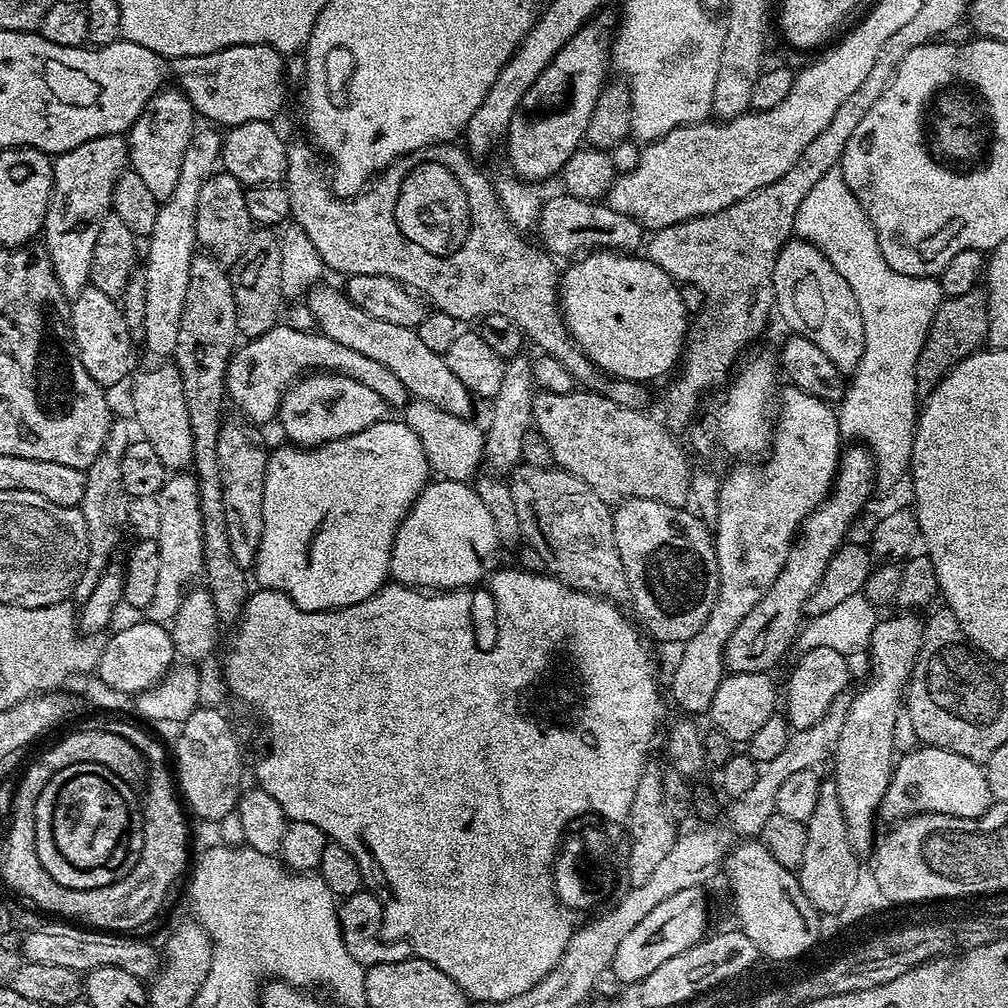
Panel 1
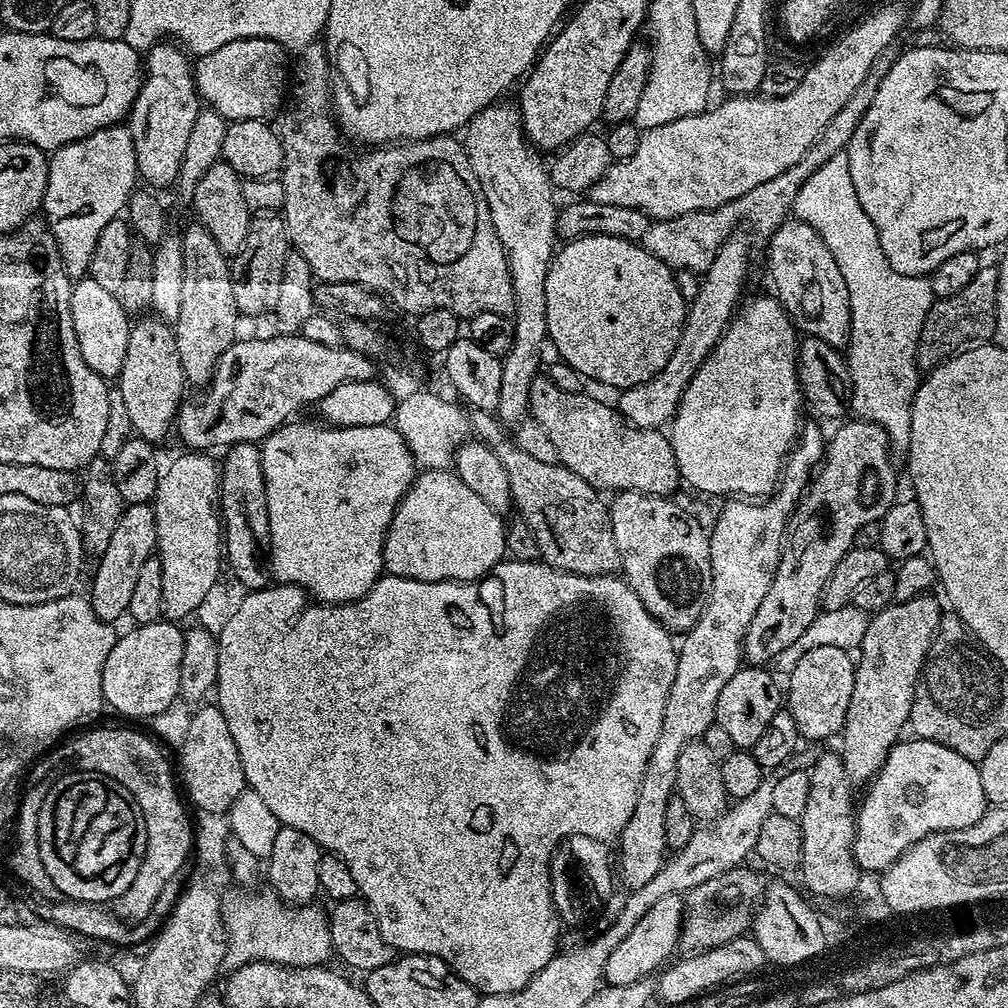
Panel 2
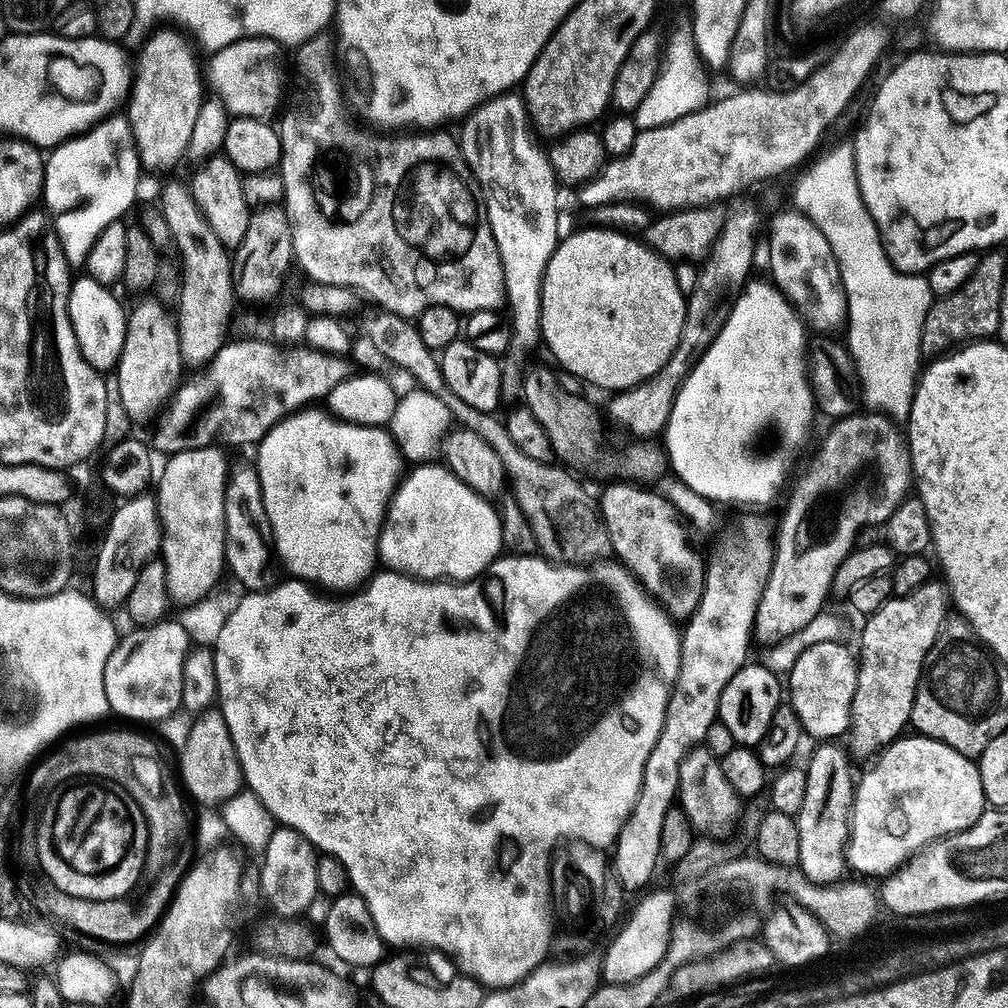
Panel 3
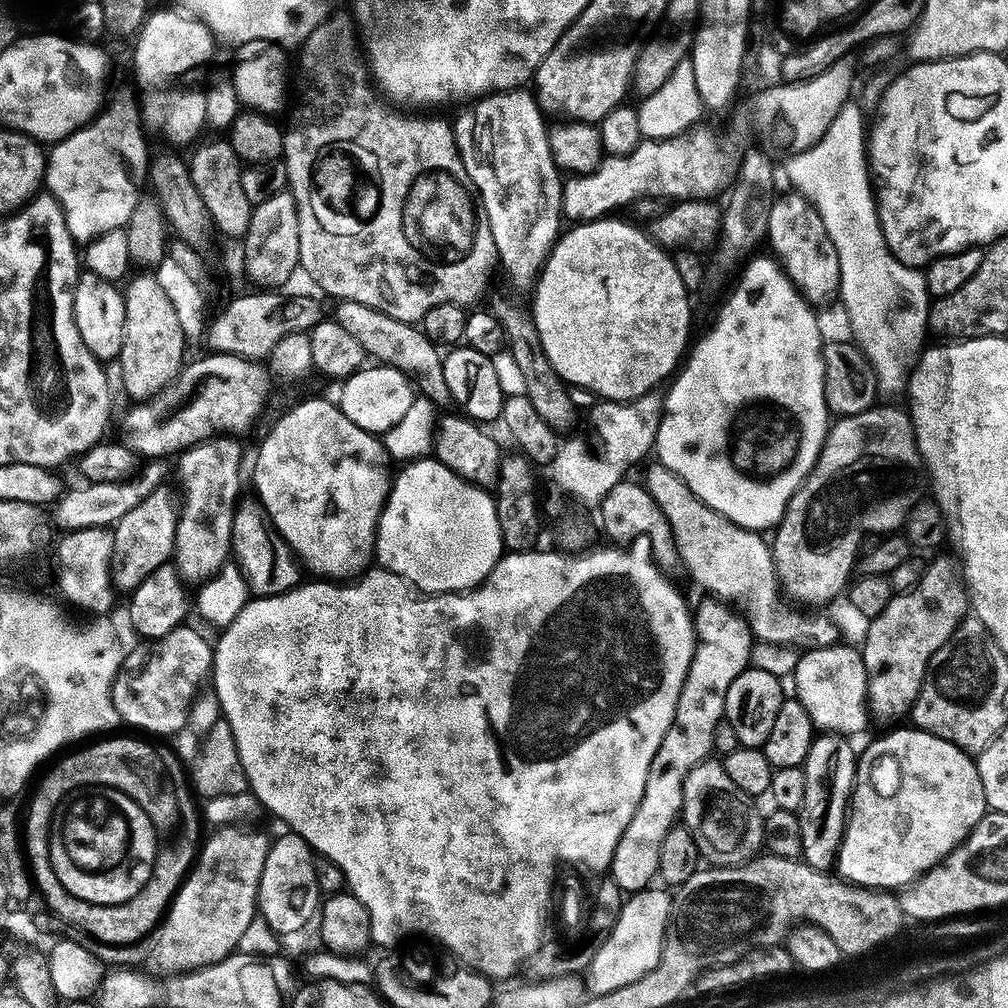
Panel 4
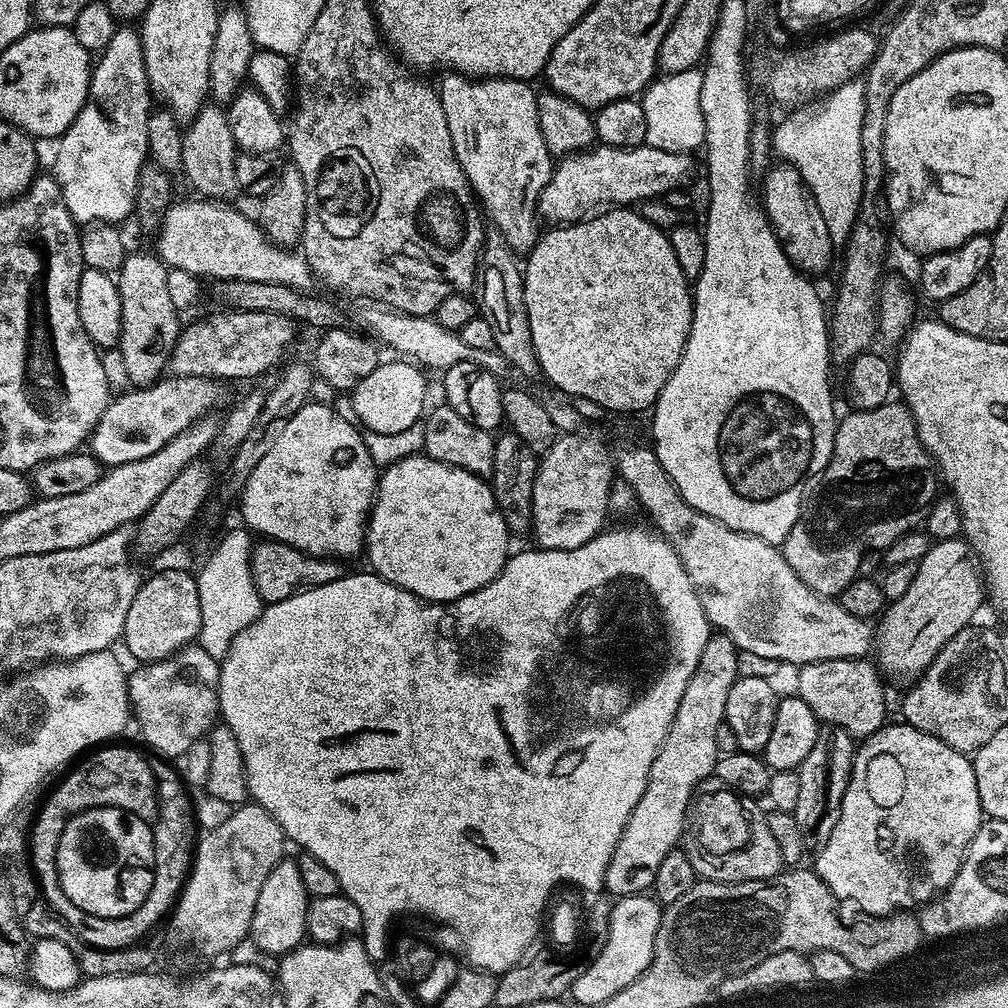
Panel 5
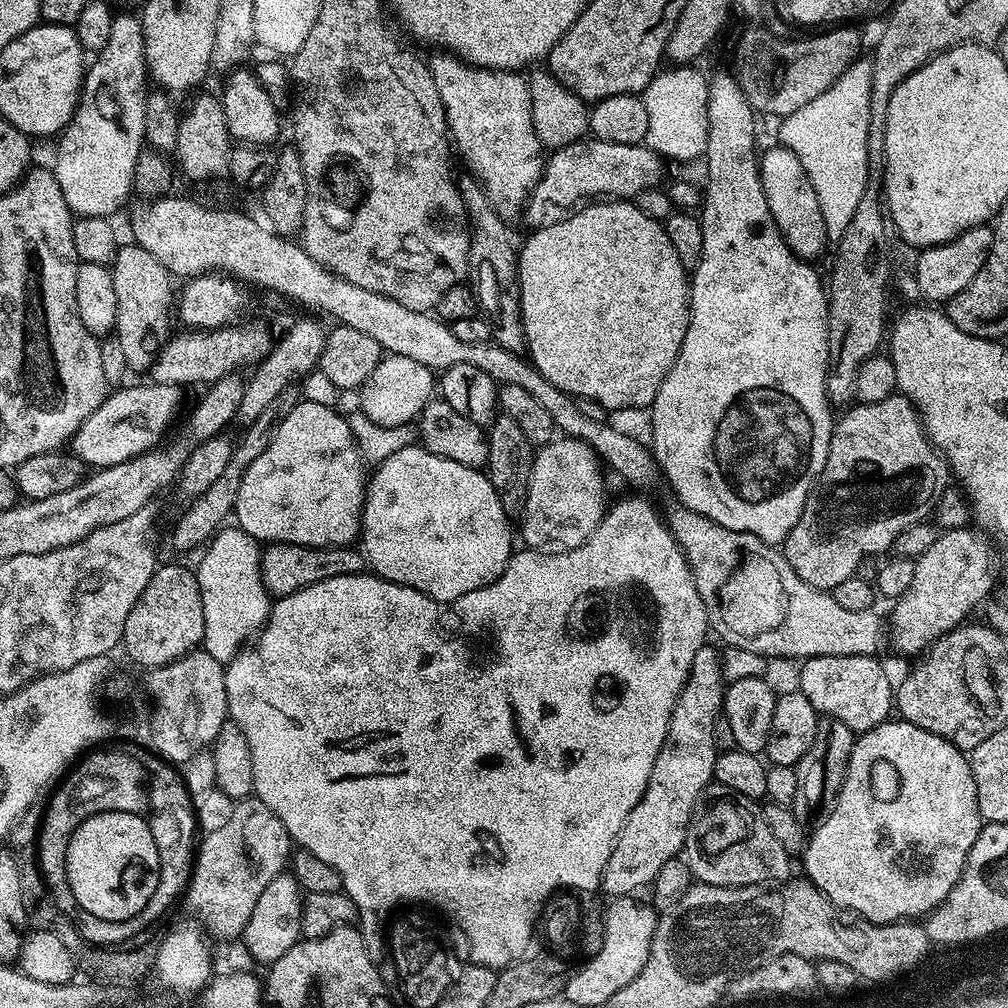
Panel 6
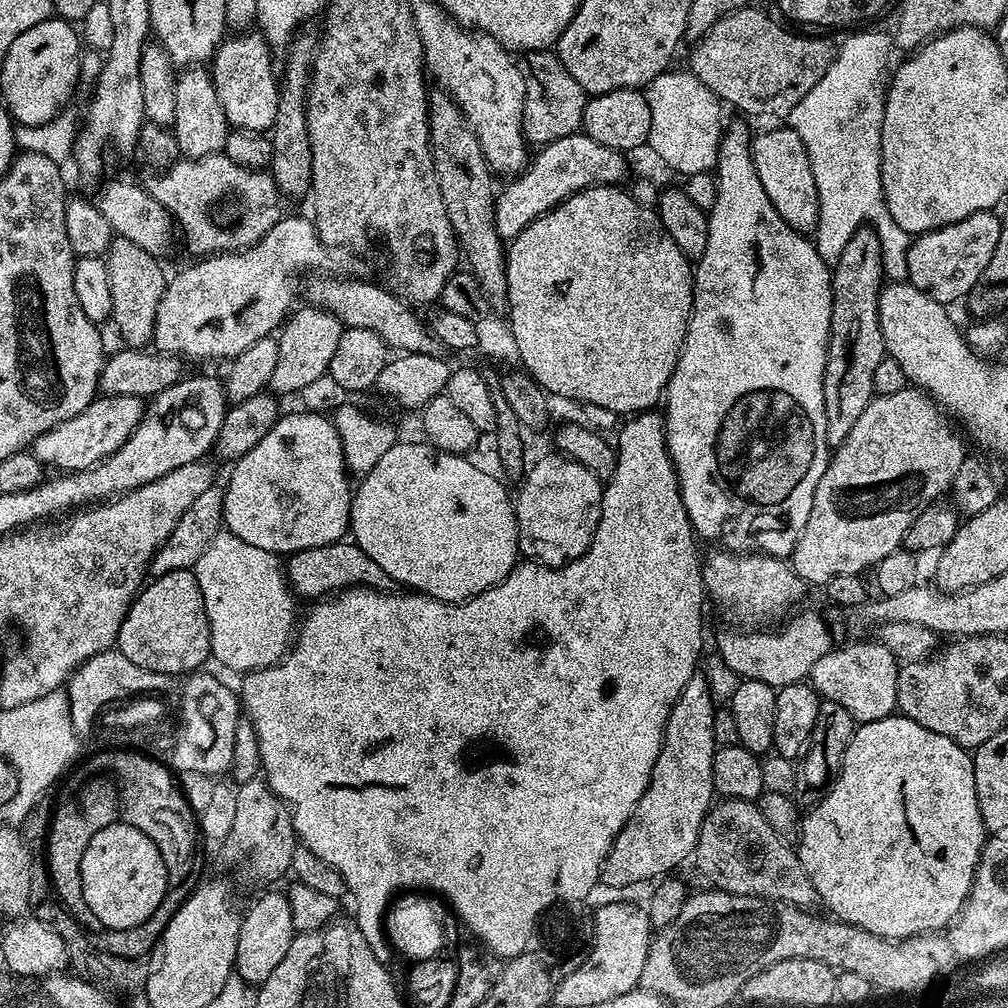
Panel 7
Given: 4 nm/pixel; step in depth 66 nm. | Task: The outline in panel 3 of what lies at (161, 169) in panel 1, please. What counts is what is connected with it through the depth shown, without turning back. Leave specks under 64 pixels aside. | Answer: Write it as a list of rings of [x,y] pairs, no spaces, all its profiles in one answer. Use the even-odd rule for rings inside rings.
[[[155,32],[145,42],[140,61],[137,64],[135,61],[130,99],[126,104],[126,115],[140,151],[140,163],[152,172],[170,168],[185,159],[194,122],[206,99],[202,64],[196,61],[191,42],[180,32]]]

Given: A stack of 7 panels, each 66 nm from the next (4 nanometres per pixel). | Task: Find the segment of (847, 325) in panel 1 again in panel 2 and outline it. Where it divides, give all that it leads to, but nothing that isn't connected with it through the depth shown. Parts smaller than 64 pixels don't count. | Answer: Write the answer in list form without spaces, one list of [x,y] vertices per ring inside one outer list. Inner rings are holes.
[[[789,218],[772,234],[770,243],[768,268],[772,271],[773,282],[776,283],[774,292],[792,317],[792,323],[801,333],[822,338],[822,342],[826,342],[831,348],[847,349],[852,339],[852,296],[848,293],[846,278],[842,278],[842,270],[838,270],[838,262],[834,262],[834,254],[826,250],[826,242],[822,242],[820,235],[806,222]]]

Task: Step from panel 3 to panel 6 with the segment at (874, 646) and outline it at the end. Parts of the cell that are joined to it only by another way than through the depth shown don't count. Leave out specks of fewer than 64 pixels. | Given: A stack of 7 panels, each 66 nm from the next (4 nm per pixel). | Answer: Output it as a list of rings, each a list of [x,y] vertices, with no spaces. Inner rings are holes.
[[[969,526],[941,531],[934,546],[930,546],[926,554],[915,557],[914,582],[910,582],[910,590],[906,590],[906,594],[895,601],[893,608],[896,609],[892,612],[892,620],[890,616],[891,631],[892,628],[896,631],[902,651],[923,653],[945,634],[961,627],[971,617],[968,615],[980,603],[983,605],[989,599],[987,596],[991,594],[992,587],[996,584],[996,560],[992,557],[991,542],[982,533],[975,532],[974,528]]]

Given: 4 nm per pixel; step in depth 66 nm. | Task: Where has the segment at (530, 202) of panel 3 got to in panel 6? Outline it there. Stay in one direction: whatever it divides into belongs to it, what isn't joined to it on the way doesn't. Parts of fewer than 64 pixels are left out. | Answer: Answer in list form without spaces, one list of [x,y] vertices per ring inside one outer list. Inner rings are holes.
[[[448,50],[436,51],[426,63],[444,103],[455,151],[457,148],[464,155],[468,170],[484,187],[496,213],[511,218],[523,209],[544,172],[546,159],[533,128],[527,79],[509,69],[477,68]]]

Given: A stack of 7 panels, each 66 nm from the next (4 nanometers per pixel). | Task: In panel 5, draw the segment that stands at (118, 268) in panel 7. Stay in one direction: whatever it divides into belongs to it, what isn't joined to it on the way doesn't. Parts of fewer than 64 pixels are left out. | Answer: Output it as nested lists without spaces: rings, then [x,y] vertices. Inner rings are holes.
[[[148,252],[125,255],[115,277],[116,289],[122,298],[122,330],[118,347],[132,386],[147,386],[161,379],[162,373],[169,367],[171,351],[182,329],[182,321],[171,302],[167,286],[169,267],[159,256]]]

